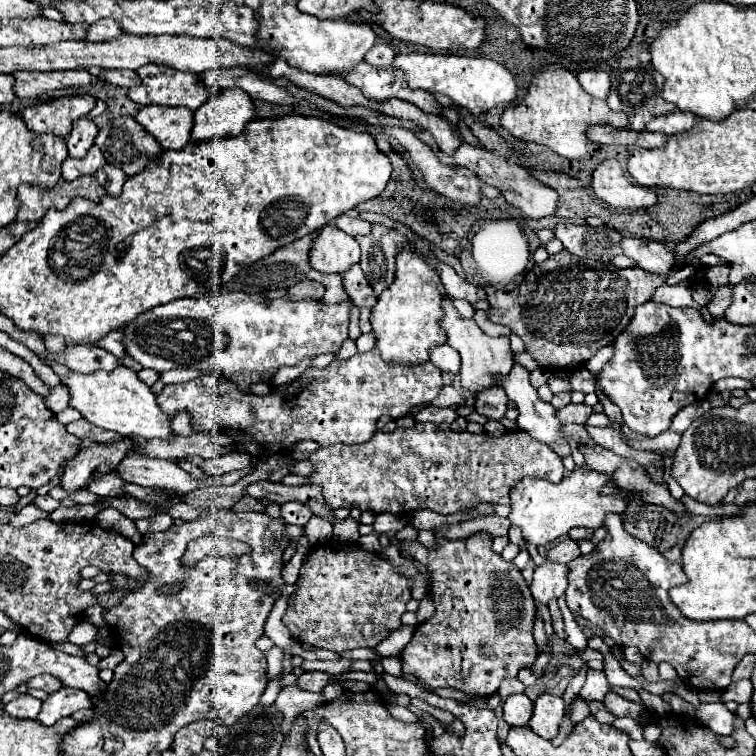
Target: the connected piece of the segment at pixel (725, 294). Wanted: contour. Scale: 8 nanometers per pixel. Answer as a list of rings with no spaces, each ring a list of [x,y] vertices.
[[[725,285],[725,287],[717,289],[717,293],[711,299],[711,303],[707,305],[707,309],[709,309],[711,317],[717,319],[717,317],[723,317],[725,309],[729,307],[729,303],[731,303],[731,285]]]

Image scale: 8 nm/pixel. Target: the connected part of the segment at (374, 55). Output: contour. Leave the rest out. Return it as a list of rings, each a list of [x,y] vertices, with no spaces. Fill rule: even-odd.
[[[375,43],[367,51],[367,55],[365,55],[367,63],[371,63],[371,65],[383,65],[383,67],[391,67],[393,59],[395,59],[393,49],[389,45],[383,45],[383,43]]]

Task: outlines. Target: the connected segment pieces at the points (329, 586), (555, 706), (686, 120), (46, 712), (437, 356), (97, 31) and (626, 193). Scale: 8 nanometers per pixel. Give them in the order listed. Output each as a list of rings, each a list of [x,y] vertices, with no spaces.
[[[329,539],[323,541],[319,547],[313,547],[311,555],[303,561],[299,585],[289,597],[289,607],[287,607],[289,617],[283,617],[283,623],[289,627],[291,637],[295,641],[309,643],[313,647],[321,647],[327,651],[339,653],[355,647],[375,647],[401,625],[401,615],[405,613],[405,605],[411,599],[409,583],[411,579],[399,575],[395,567],[383,557],[365,551],[357,545]]]
[[[543,693],[533,707],[533,717],[529,721],[529,727],[533,733],[537,733],[543,739],[553,739],[557,735],[559,723],[565,715],[565,703],[557,695]]]
[[[675,109],[675,111],[669,111],[669,113],[665,113],[665,115],[653,117],[653,119],[645,125],[645,129],[647,129],[647,131],[665,133],[665,135],[675,135],[677,131],[687,131],[687,129],[691,129],[695,121],[697,121],[697,117],[695,117],[693,113]]]
[[[61,687],[59,691],[47,695],[47,699],[43,701],[41,713],[37,715],[37,721],[45,727],[55,725],[55,721],[73,715],[75,711],[81,709],[91,709],[93,701],[91,697],[81,691],[81,689],[71,689],[71,687]]]
[[[437,345],[429,351],[429,359],[441,369],[441,371],[447,371],[447,373],[453,373],[457,375],[459,373],[459,353],[449,347],[449,345]]]
[[[99,19],[97,23],[89,25],[85,41],[105,41],[105,39],[113,39],[117,35],[123,35],[119,23],[111,23],[111,19]]]
[[[607,159],[595,169],[591,187],[601,201],[617,209],[639,209],[657,203],[657,193],[631,183],[615,159]]]

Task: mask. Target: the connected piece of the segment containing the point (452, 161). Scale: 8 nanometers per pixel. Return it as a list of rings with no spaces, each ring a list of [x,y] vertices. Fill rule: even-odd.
[[[461,143],[461,147],[455,151],[455,155],[445,155],[443,151],[437,151],[437,157],[441,163],[445,165],[453,165],[453,167],[467,167],[471,169],[479,179],[483,179],[485,183],[497,187],[501,191],[501,195],[511,203],[515,205],[523,217],[529,217],[529,219],[541,219],[541,217],[547,217],[547,215],[553,215],[555,209],[557,209],[557,191],[551,189],[551,187],[545,187],[541,181],[537,181],[535,177],[531,177],[525,167],[517,165],[517,163],[511,163],[507,159],[501,159],[499,155],[491,153],[491,151],[483,151],[481,147],[475,147],[475,145],[469,145],[469,143]]]

